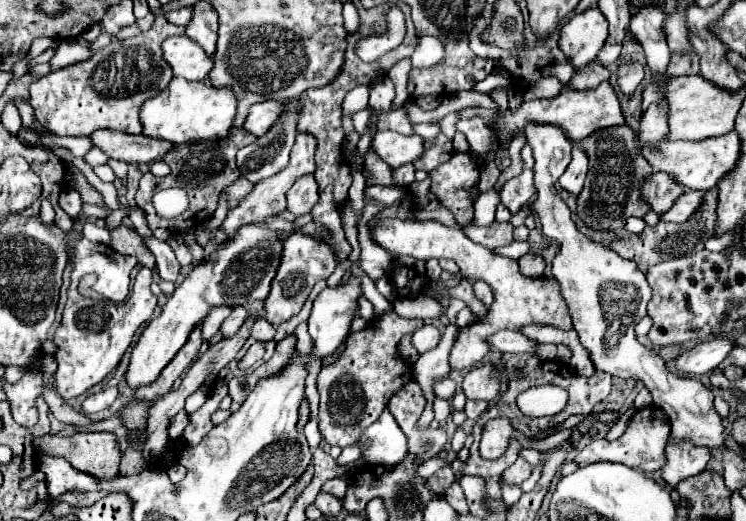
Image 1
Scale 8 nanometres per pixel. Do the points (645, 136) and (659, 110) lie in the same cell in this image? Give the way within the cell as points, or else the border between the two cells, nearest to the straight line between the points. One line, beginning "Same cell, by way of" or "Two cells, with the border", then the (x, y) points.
Same cell, by way of (652, 123)

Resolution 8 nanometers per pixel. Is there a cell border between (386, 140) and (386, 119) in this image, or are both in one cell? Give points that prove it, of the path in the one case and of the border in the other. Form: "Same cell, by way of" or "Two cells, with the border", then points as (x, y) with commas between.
Two cells, with the border (375, 130), (391, 130), (406, 136), (414, 134)

